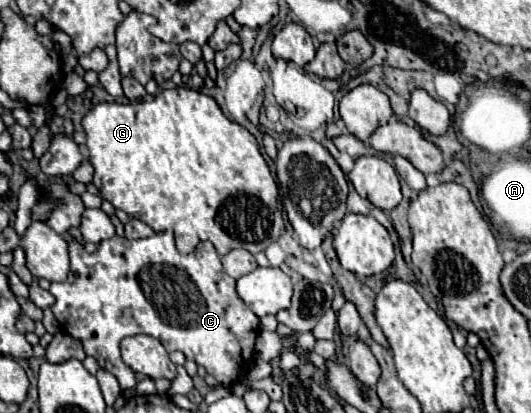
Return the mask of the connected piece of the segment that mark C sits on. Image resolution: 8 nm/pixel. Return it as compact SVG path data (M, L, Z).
M171 230L159 232L159 234L151 236L151 238L141 238L141 240L127 240L127 238L113 236L113 238L109 238L109 240L103 240L103 242L99 244L99 248L97 248L93 254L85 252L85 248L83 248L75 238L69 240L69 244L71 244L71 272L69 272L69 278L67 278L65 282L61 282L61 284L59 284L59 282L53 282L53 284L51 284L49 292L55 296L55 304L51 306L51 310L53 310L55 318L57 318L57 322L63 326L63 330L65 330L67 334L71 334L73 338L81 340L81 344L83 344L87 356L95 358L101 368L105 368L107 372L111 372L111 374L119 380L121 390L135 388L135 384L137 384L135 372L123 364L121 354L119 354L119 344L121 344L121 340L123 340L125 336L135 336L135 334L147 334L147 336L157 338L157 340L165 346L167 352L181 350L181 352L187 356L187 360L193 360L195 364L205 366L205 370L207 370L211 376L215 376L217 382L219 382L221 386L225 386L225 388L231 388L235 382L239 382L239 380L249 372L249 366L251 366L251 362L253 362L253 344L255 344L255 338L257 338L257 334L259 334L259 318L257 318L257 316L245 306L245 302L237 296L237 292L235 292L235 280L223 270L221 258L219 258L219 254L217 254L217 250L215 250L215 246L213 246L211 242L201 242L201 244L195 248L195 252L193 252L193 254L187 254L187 256L179 254L179 250L175 248L173 232L171 232Z

